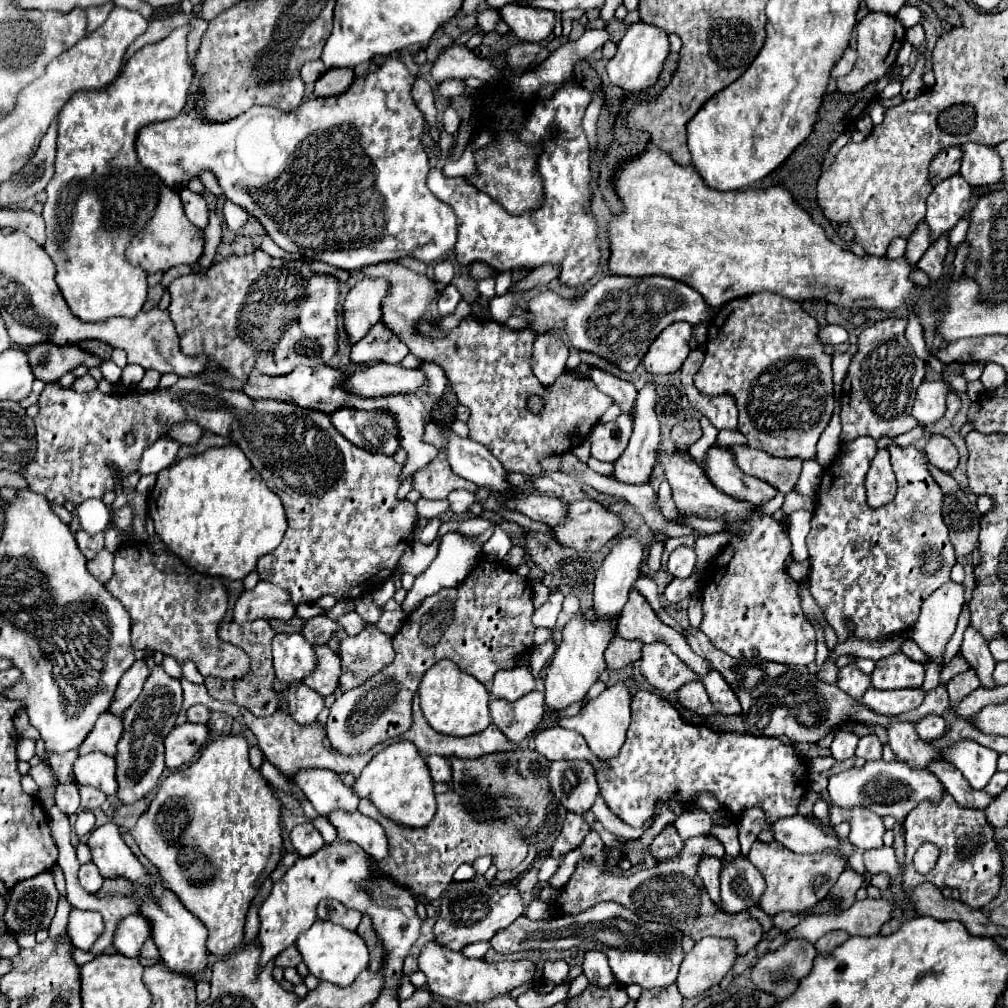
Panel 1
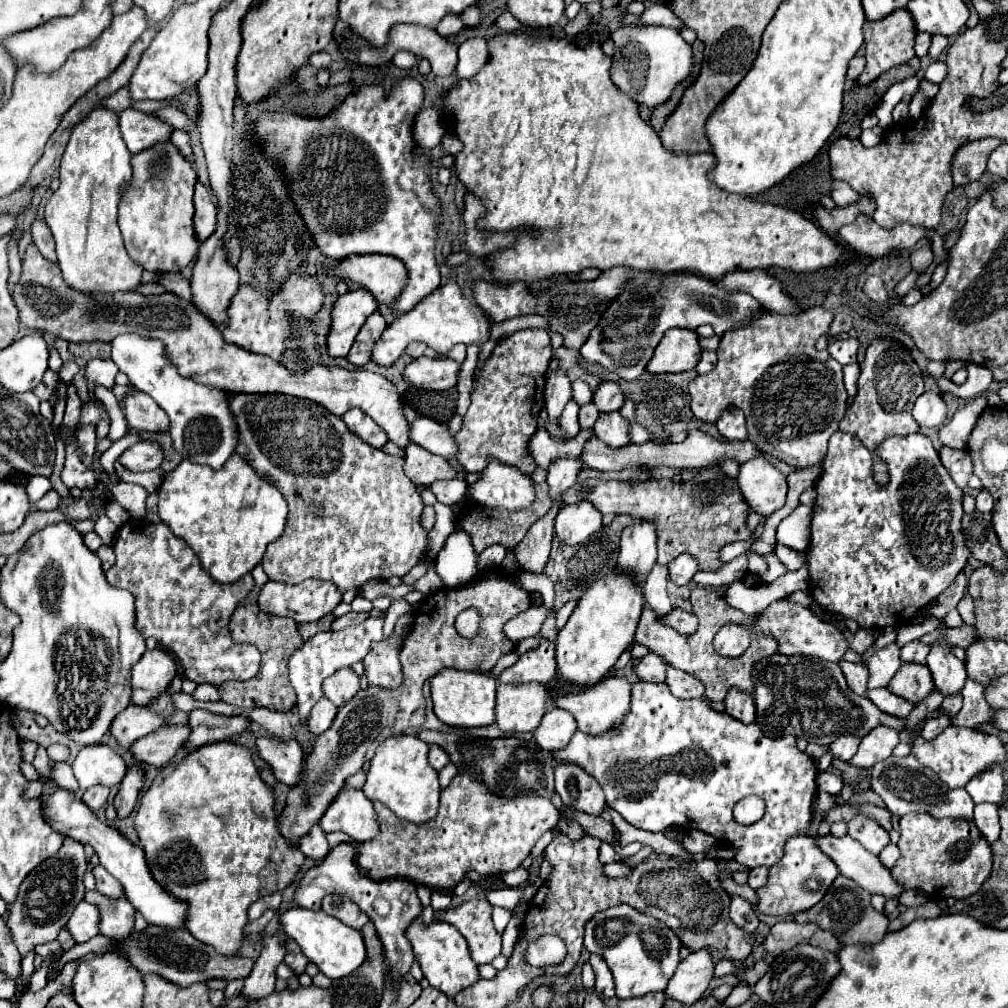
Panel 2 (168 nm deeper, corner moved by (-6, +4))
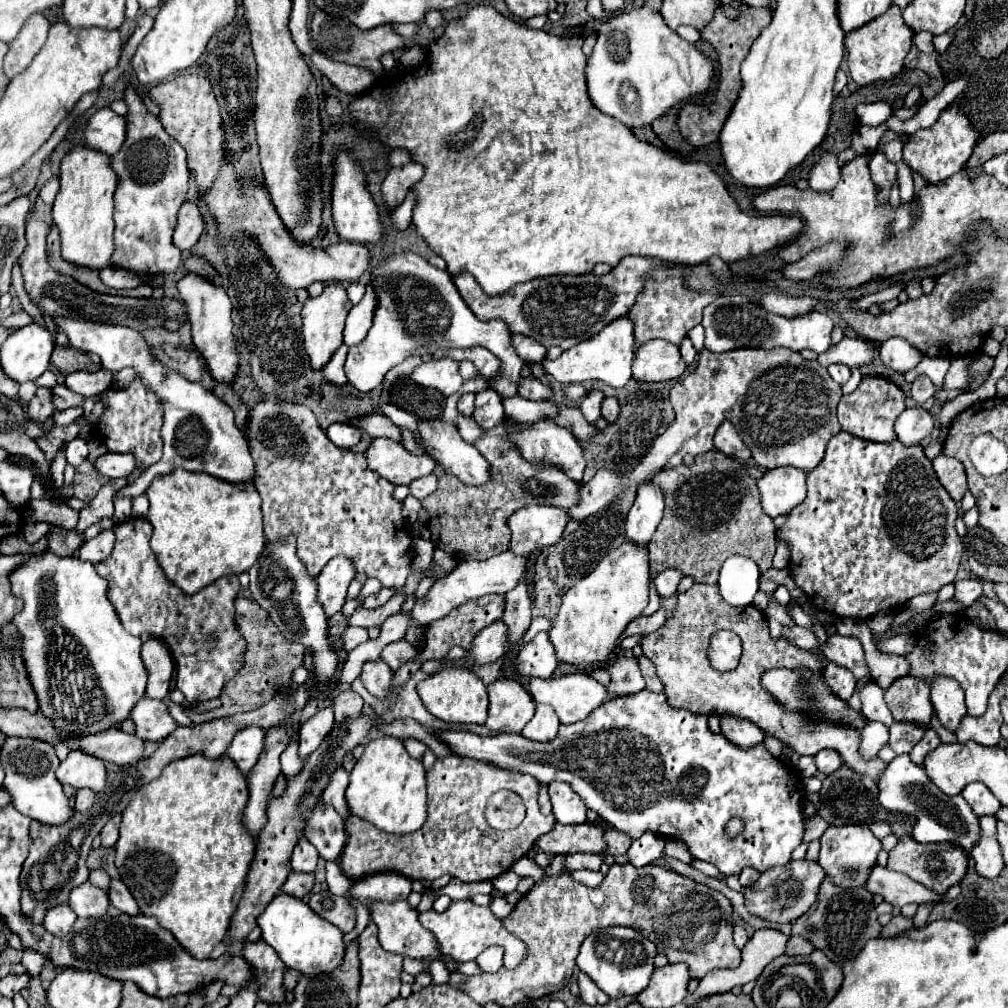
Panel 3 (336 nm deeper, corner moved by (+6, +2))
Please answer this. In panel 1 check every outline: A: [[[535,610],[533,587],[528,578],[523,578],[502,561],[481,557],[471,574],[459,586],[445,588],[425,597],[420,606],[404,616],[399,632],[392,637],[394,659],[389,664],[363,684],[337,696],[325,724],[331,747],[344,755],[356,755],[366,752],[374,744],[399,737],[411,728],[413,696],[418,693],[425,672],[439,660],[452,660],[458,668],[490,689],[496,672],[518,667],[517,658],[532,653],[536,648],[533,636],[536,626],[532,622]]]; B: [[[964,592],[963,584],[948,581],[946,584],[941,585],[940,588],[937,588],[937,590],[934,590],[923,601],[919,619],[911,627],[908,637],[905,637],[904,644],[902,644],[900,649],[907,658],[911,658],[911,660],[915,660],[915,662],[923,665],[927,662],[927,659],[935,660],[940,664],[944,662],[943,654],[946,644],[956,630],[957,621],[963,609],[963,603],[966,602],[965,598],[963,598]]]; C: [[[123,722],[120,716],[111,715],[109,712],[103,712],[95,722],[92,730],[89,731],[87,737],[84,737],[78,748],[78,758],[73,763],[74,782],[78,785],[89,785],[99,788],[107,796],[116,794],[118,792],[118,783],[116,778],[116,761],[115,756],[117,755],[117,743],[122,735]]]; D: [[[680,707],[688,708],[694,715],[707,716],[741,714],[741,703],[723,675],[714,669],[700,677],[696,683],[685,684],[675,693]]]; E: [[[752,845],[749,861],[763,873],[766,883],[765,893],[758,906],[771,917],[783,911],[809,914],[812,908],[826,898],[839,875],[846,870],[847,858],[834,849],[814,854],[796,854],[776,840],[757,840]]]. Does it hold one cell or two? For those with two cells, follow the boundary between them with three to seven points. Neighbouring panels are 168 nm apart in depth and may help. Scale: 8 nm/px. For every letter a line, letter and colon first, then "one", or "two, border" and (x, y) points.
A: one
B: two, border (907, 637), (911, 638), (926, 653), (928, 658)
C: two, border (78, 756), (95, 751), (106, 753), (113, 757)
D: two, border (700, 680), (708, 696), (716, 712)
E: one

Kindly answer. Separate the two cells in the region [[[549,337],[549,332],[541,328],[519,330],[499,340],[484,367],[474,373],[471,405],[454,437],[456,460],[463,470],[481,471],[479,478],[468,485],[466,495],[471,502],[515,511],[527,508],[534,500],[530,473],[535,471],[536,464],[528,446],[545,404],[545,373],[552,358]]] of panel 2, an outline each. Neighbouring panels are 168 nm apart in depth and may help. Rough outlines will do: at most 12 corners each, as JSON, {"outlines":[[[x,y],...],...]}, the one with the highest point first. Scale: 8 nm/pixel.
{"outlines":[[[549,332],[499,340],[454,437],[465,472],[536,464]],[[490,458],[466,495],[515,511],[533,502],[534,482]]]}

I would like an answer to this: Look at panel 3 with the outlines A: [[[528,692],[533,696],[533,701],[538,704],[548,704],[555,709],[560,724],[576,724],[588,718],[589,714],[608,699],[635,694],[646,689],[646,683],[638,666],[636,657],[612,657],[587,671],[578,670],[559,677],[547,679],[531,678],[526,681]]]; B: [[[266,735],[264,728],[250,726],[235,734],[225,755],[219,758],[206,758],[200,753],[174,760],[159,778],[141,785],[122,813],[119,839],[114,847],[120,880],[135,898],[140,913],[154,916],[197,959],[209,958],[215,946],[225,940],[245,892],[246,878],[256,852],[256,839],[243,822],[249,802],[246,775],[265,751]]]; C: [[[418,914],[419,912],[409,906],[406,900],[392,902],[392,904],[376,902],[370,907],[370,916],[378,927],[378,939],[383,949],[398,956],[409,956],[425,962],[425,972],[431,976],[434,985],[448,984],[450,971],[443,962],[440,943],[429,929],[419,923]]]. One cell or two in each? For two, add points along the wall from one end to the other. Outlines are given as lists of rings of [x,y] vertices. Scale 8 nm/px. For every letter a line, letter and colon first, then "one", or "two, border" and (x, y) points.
A: two, border (587, 671), (604, 687), (610, 697)
B: two, border (224, 756), (228, 756), (245, 775)
C: one

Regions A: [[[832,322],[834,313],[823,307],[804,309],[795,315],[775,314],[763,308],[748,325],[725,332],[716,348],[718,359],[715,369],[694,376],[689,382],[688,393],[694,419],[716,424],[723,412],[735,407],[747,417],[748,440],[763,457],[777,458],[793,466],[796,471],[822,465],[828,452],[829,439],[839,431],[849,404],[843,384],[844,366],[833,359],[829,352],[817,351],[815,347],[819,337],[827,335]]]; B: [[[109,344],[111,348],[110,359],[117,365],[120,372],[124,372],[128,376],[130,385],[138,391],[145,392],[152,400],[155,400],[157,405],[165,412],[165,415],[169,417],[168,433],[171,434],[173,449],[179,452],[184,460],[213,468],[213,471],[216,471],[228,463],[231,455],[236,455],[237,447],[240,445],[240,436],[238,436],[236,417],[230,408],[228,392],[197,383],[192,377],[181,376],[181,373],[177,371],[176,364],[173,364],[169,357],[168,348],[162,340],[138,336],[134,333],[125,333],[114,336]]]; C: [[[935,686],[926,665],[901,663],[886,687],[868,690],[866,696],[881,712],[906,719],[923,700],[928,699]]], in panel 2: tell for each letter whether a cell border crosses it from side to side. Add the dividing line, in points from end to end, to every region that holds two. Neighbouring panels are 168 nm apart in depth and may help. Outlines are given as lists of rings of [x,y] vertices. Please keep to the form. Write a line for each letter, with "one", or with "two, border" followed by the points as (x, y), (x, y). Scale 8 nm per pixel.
A: one
B: one
C: two, border (886, 686), (894, 694), (915, 705)

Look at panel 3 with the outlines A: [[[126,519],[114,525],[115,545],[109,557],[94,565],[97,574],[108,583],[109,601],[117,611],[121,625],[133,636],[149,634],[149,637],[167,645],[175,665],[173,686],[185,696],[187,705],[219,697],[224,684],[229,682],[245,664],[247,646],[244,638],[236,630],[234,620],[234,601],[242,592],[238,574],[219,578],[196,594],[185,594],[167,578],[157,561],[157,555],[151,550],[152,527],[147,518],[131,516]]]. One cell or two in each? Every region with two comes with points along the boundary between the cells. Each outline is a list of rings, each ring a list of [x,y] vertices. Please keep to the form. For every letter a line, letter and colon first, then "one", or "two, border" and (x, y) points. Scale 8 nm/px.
A: one

